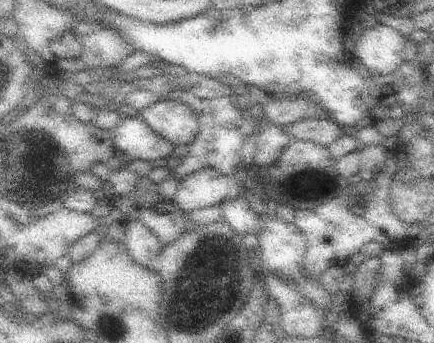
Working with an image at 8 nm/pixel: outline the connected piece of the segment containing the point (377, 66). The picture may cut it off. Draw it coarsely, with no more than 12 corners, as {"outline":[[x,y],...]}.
{"outline":[[376,22],[353,43],[355,61],[370,73],[392,75],[405,37]]}

